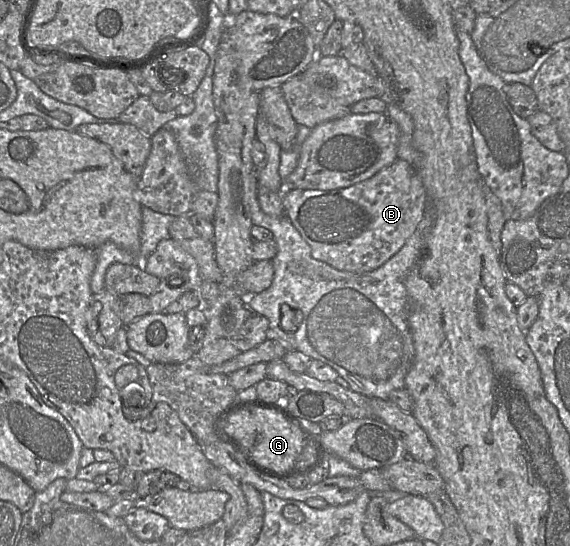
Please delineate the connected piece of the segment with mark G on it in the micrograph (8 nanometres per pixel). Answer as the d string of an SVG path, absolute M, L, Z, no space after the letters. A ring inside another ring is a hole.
M256 405L241 406L226 414L222 428L250 459L275 471L290 469L304 448L303 436L293 423L278 411Z

